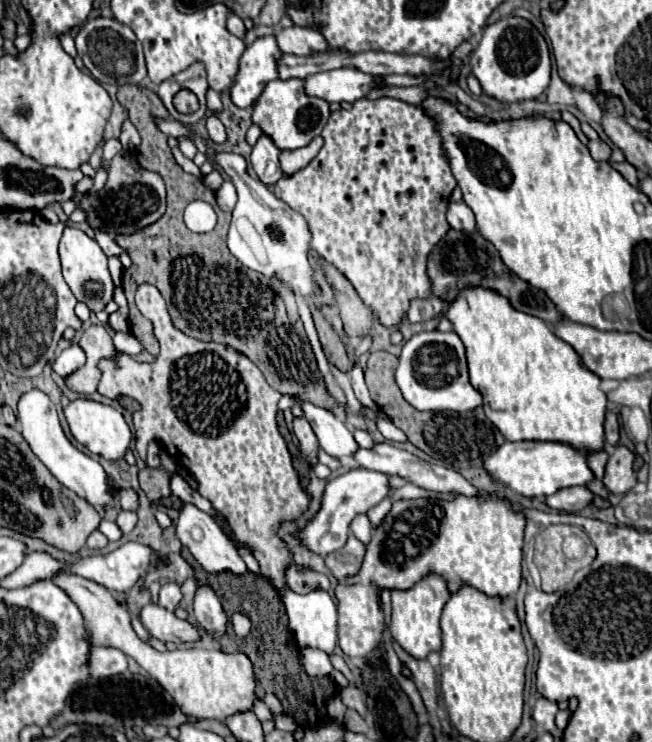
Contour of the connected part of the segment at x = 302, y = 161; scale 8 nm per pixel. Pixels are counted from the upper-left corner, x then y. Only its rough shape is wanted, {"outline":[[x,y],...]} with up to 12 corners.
{"outline":[[316,136],[304,149],[282,151],[280,167],[286,175],[304,169],[324,145]]}

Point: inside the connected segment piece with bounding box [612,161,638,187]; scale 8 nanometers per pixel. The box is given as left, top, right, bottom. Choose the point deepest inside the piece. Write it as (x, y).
(625, 169)

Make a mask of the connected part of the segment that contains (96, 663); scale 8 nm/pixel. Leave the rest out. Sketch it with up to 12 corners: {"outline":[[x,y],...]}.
{"outline":[[92,647],[92,675],[106,679],[128,669],[114,647]]}

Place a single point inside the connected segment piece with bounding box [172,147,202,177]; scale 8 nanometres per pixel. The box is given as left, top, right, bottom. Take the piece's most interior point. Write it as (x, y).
(187, 165)

